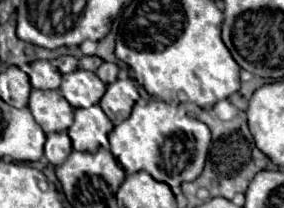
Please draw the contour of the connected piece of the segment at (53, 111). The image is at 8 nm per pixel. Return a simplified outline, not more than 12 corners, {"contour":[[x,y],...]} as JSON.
{"contour":[[32,91],[28,109],[44,133],[66,131],[74,109],[60,91]]}

